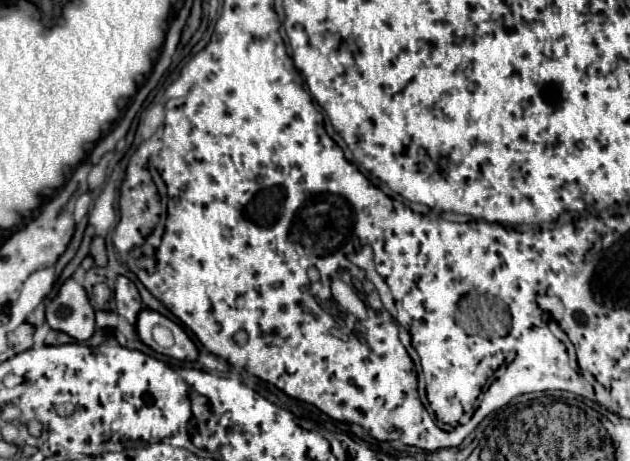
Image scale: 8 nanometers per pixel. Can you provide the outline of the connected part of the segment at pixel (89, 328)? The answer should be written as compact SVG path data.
M68 277L58 295L46 303L46 323L54 331L62 331L78 341L86 341L92 337L96 325L100 329L116 327L116 313L98 311L91 306L88 295L74 277Z

